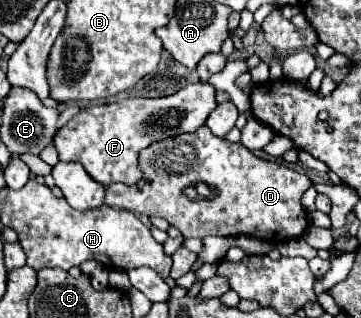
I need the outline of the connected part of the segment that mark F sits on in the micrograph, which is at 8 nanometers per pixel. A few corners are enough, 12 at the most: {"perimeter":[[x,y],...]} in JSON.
{"perimeter":[[214,86],[86,106],[58,130],[60,160],[104,186],[142,180],[140,150],[196,132]]}

